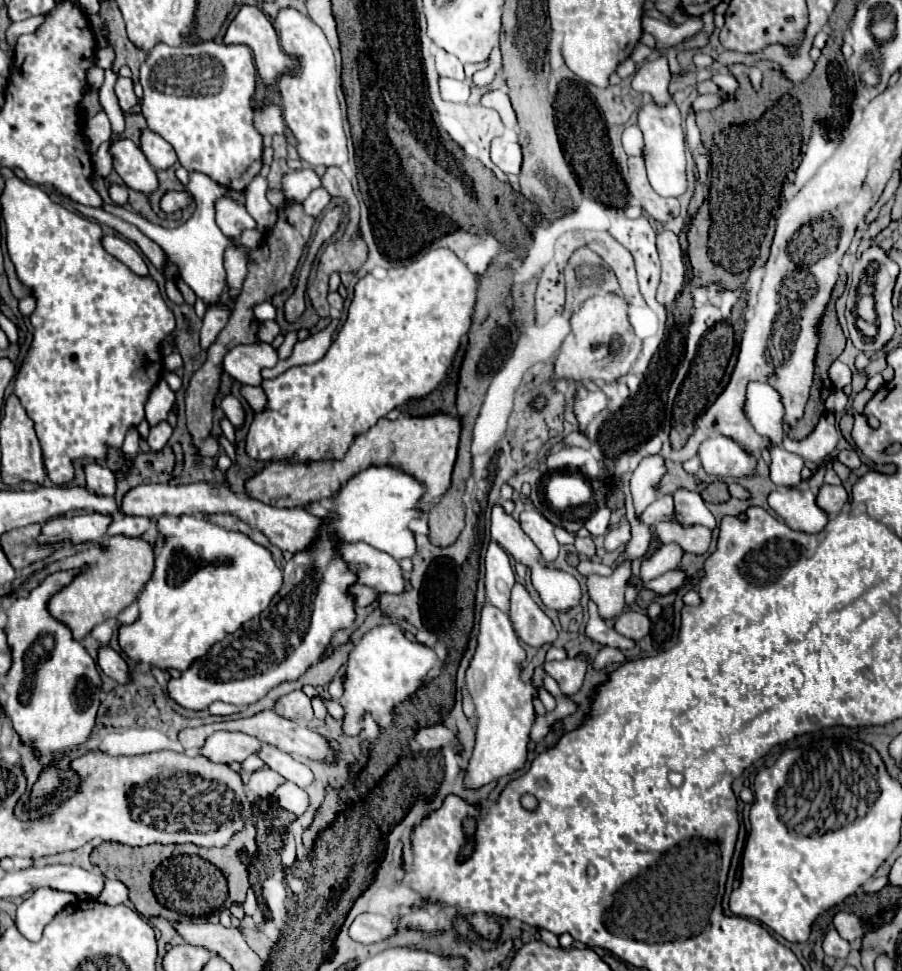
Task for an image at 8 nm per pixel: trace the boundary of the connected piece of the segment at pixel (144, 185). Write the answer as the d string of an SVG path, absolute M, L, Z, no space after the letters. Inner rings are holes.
M115 138L109 144L109 154L113 158L115 172L123 178L123 182L137 192L153 192L157 188L157 176L147 162L145 154L137 144L133 144L129 138Z

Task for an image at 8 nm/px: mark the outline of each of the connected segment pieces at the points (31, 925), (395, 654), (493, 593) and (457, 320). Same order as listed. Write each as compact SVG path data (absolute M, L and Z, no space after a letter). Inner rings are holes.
M35 890L17 906L17 930L27 940L37 942L41 938L45 924L49 924L57 912L61 912L69 902L75 900L75 894L65 894L57 890Z
M381 624L363 634L347 660L347 682L339 700L345 708L343 728L347 734L359 732L363 712L383 716L383 712L391 712L395 704L407 700L421 686L419 676L423 672L415 674L413 668L405 664L431 664L431 668L435 668L439 666L439 658L431 648L407 640L395 624Z
M489 542L485 552L485 594L487 600L505 610L509 608L509 594L515 584L515 572L507 552L497 544Z
M447 248L430 249L419 252L417 256L413 256L411 260L405 262L403 266L389 270L385 278L375 278L373 274L365 274L357 284L355 284L355 292L353 292L353 300L349 304L349 312L347 312L347 320L343 324L343 328L339 330L337 338L333 340L331 348L327 350L327 354L309 364L309 366L293 366L289 370L285 370L281 376L273 378L273 380L263 380L261 388L267 396L267 406L263 412L253 412L253 420L247 426L247 436L245 436L245 452L251 460L259 460L259 462L297 462L297 464L309 464L309 462L327 462L327 460L341 460L347 452L347 448L351 446L351 442L367 432L371 426L375 426L387 412L403 406L409 400L417 400L417 398L425 398L429 392L433 392L441 380L441 376L447 370L449 358L453 356L453 352L459 346L459 338L469 330L471 326L471 308L475 304L475 290L477 290L477 276Z

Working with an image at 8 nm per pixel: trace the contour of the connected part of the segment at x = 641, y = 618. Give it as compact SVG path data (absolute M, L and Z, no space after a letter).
M627 610L615 618L615 630L631 640L641 640L645 634L649 634L651 620L635 610Z

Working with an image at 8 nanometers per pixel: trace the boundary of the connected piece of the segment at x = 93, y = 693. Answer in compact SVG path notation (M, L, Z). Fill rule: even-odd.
M81 568L59 570L29 588L29 596L13 598L5 608L5 636L11 648L11 668L3 684L3 708L17 734L39 752L69 750L83 744L95 724L99 708L99 672L95 660L85 652L63 622L51 616L49 600L73 582ZM51 640L51 644L45 644ZM29 688L29 700L27 700Z

